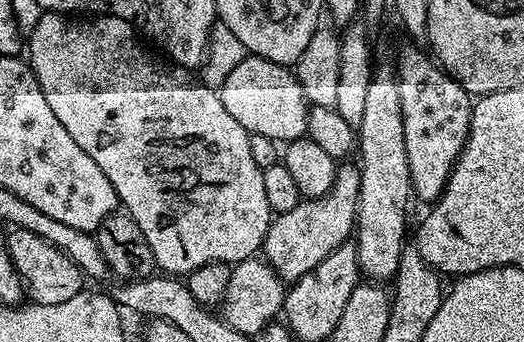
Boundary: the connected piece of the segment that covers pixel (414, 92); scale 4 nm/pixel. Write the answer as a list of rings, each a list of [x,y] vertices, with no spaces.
[[[402,48],[398,52],[396,79],[400,90],[400,114],[404,118],[404,150],[408,150],[408,174],[415,197],[433,202],[446,191],[446,183],[454,169],[458,155],[464,150],[470,133],[472,110],[470,93],[460,86],[449,72],[443,70],[425,51],[418,48]]]

